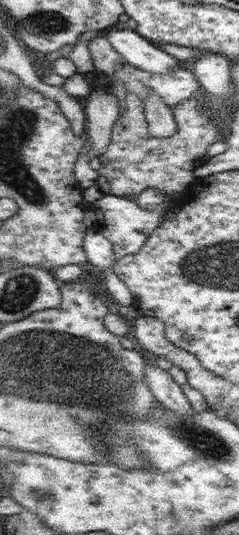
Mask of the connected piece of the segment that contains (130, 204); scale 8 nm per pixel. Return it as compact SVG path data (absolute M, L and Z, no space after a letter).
M103 194L100 199L92 202L92 209L96 215L96 221L92 228L102 233L112 243L115 256L118 259L123 255L136 253L146 243L148 236L162 223L164 214L172 203L174 200L168 200L152 211L148 211L142 209L134 198Z

